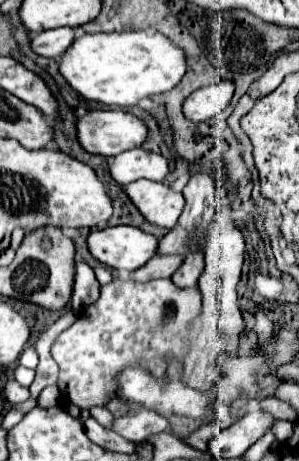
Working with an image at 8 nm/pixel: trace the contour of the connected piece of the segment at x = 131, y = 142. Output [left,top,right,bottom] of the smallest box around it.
[77,111,147,157]

